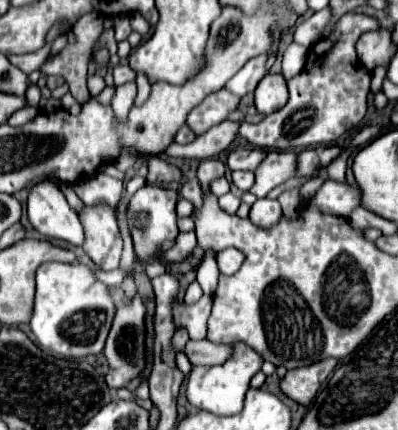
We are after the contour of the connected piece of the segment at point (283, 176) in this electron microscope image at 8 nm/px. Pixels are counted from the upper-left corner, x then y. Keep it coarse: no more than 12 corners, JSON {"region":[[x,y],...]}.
{"region":[[268,152],[252,194],[264,198],[296,176],[296,152]]}

